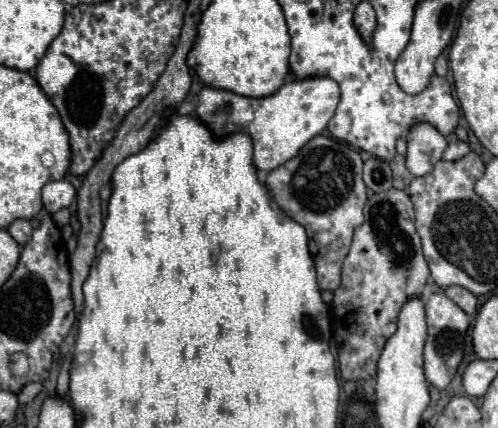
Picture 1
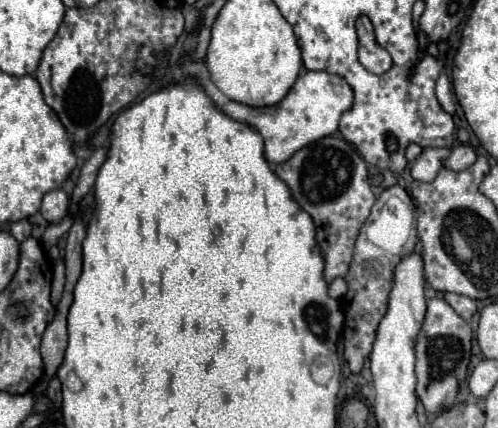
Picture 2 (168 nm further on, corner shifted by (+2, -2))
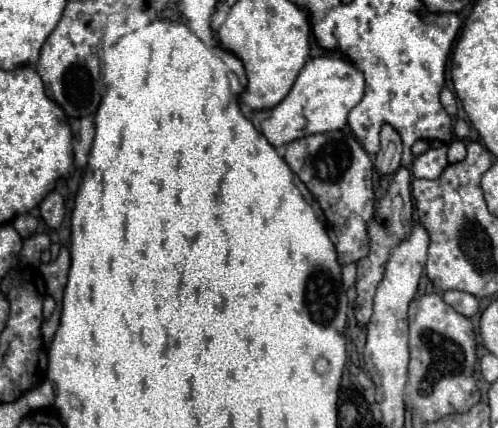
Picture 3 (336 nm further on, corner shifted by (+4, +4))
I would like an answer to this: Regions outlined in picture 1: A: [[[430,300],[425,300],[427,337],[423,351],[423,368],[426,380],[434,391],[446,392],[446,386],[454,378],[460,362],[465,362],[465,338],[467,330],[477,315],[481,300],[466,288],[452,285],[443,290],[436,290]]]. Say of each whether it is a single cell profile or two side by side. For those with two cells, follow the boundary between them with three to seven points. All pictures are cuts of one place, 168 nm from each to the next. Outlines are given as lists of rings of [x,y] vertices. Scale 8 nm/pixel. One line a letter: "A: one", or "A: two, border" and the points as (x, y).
A: two, border (442, 290), (449, 299), (472, 318)

